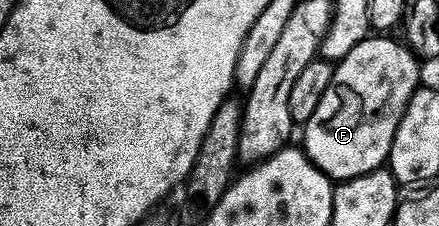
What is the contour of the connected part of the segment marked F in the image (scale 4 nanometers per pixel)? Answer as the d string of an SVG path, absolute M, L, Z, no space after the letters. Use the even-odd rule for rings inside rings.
M369 36L363 38L358 44L354 44L354 48L350 48L350 52L346 52L346 56L335 63L330 88L322 92L322 100L318 100L318 108L314 108L314 116L310 116L310 120L302 126L304 130L302 149L308 159L327 178L343 180L362 176L368 173L370 167L379 167L387 159L388 148L392 144L392 137L396 131L393 124L399 122L410 96L422 82L420 79L421 59L413 54L411 46L403 41L400 42L395 42L392 36ZM368 122L376 122L376 126L368 130ZM368 146L376 150L369 158Z

